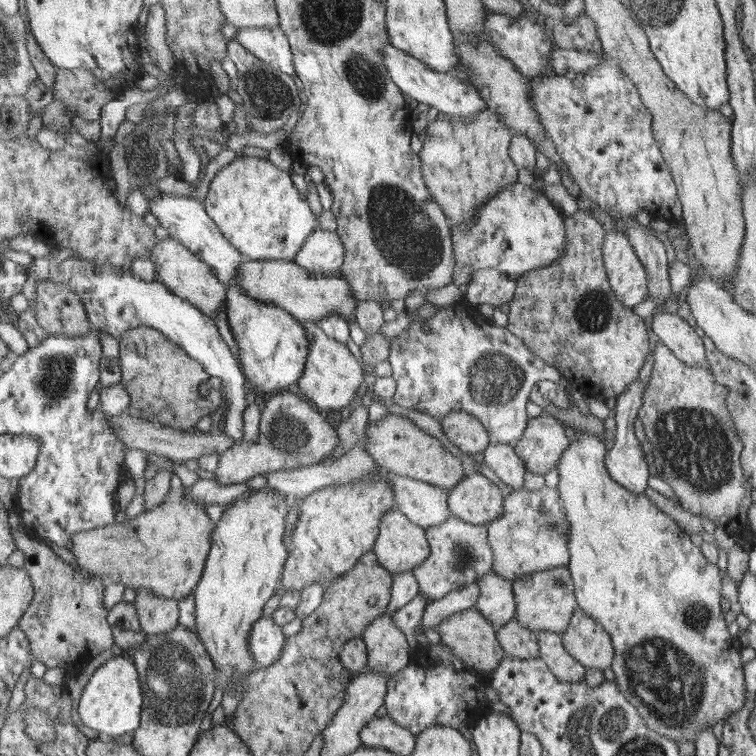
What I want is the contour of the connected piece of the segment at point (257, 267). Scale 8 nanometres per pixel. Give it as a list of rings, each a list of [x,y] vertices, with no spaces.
[[[247,260],[241,266],[239,286],[243,293],[256,300],[287,309],[297,320],[319,323],[329,314],[339,314],[347,322],[357,318],[358,299],[351,283],[343,276],[313,276],[307,268],[288,260]]]

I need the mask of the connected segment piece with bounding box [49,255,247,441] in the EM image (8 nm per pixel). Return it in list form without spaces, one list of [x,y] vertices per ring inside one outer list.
[[[72,255],[63,260],[59,265],[57,277],[49,278],[49,280],[55,281],[57,285],[67,285],[69,290],[73,290],[83,300],[93,328],[106,331],[118,339],[121,338],[121,334],[125,331],[141,325],[159,329],[159,331],[163,332],[163,334],[167,335],[167,337],[183,348],[189,356],[203,364],[211,376],[219,377],[222,380],[222,390],[227,400],[226,412],[219,429],[229,434],[233,440],[241,441],[241,438],[245,436],[245,410],[247,410],[246,376],[244,372],[241,372],[235,356],[231,354],[231,350],[229,350],[229,346],[227,346],[227,342],[225,342],[225,338],[223,338],[220,327],[215,320],[211,320],[207,314],[203,314],[197,306],[190,304],[182,297],[175,296],[174,293],[170,292],[170,288],[167,288],[167,285],[163,284],[161,280],[147,282],[147,280],[141,280],[141,278],[133,276],[131,269],[119,270],[113,266],[95,266],[91,260],[87,260],[87,258],[82,258],[81,256]]]

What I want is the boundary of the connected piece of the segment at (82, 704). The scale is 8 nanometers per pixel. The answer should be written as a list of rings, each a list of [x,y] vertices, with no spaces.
[[[123,653],[101,664],[89,678],[79,699],[77,711],[87,730],[106,739],[135,732],[141,726],[145,704],[141,678],[136,663],[129,662]]]

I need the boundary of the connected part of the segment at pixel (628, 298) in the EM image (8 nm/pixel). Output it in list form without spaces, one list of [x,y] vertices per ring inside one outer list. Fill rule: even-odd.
[[[615,228],[606,232],[604,260],[606,261],[606,270],[611,289],[615,292],[615,295],[623,306],[633,308],[649,298],[649,272],[647,272],[647,268],[645,268],[642,260],[639,260],[634,245],[631,244],[631,240],[625,232],[617,231]]]

